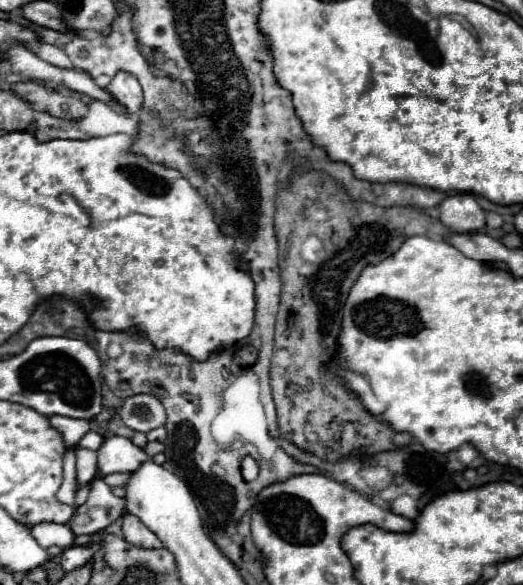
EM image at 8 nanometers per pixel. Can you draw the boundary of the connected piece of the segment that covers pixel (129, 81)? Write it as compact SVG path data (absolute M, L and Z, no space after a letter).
M119 71L107 85L107 91L113 93L113 97L117 97L117 101L121 101L121 105L125 105L125 109L129 109L129 113L137 113L143 105L141 85L139 85L137 77L133 77L131 73Z

